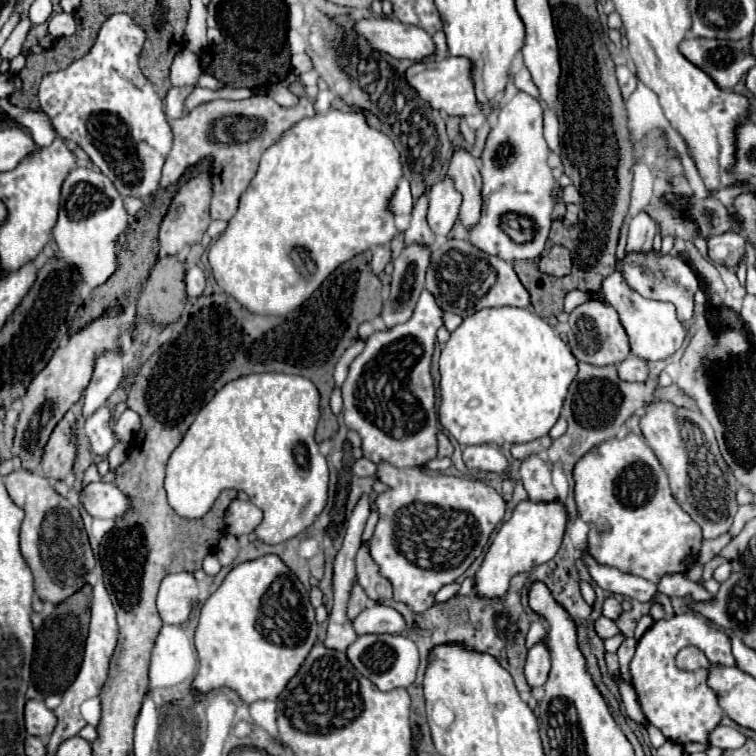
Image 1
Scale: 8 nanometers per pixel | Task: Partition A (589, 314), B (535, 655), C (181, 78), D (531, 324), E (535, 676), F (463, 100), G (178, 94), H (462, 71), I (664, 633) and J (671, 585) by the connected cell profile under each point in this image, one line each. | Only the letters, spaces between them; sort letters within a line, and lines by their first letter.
A
B E
C
D
F H
G
I
J

